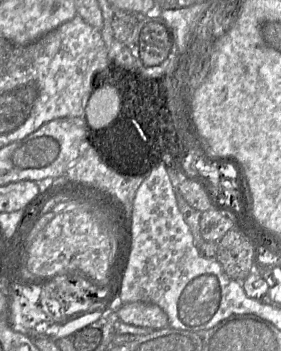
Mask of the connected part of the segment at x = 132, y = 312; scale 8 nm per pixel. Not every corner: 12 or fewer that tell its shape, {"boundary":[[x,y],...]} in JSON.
{"boundary":[[126,303],[116,313],[137,327],[169,326],[167,314],[153,303]]}

